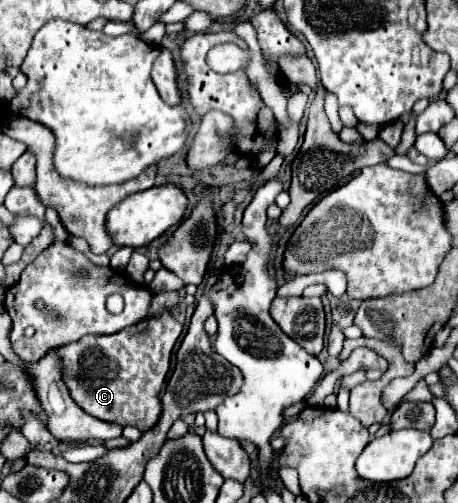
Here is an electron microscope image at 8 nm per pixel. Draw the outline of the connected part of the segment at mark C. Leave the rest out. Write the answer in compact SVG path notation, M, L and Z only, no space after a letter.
M165 313L161 317L147 317L127 329L121 329L113 335L87 335L71 345L63 345L59 355L63 357L63 381L67 383L73 401L87 411L89 415L117 423L121 427L133 425L139 431L151 429L159 421L161 413L161 399L159 393L165 385L165 377L171 365L171 351L181 335L183 327L173 319L173 315Z

